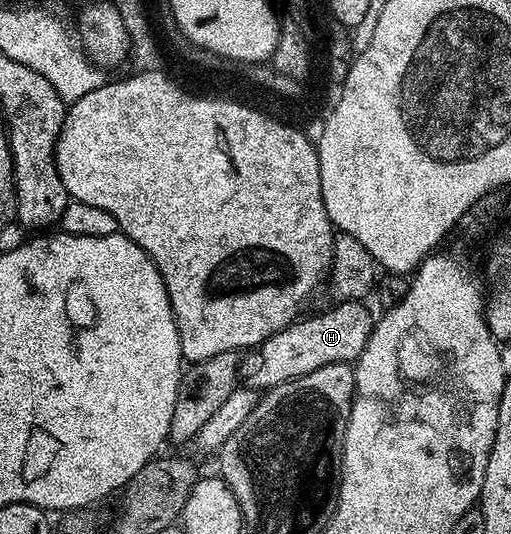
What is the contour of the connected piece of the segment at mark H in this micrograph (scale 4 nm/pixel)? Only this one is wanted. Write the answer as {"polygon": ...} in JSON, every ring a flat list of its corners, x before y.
{"polygon":[[339,300,338,305,331,307,327,313,318,313,315,317,303,316,286,329,281,329,276,335,272,335,267,341,263,341,249,354,250,357,241,362,240,373,245,384,251,389,265,391,274,388,275,385,300,379,308,375,308,371,316,371,316,367,328,367,328,363,354,363,364,351,368,339,374,330,375,314,370,314,370,309,362,301]]}

